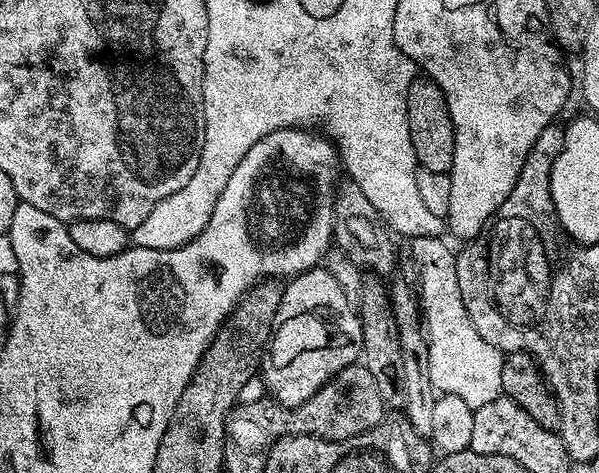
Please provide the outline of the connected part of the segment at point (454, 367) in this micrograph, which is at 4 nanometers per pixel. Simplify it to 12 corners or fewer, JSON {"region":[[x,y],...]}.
{"region":[[415,237],[417,296],[447,297],[447,345],[427,350],[431,386],[471,409],[501,396],[502,349],[473,327],[456,250]]}

